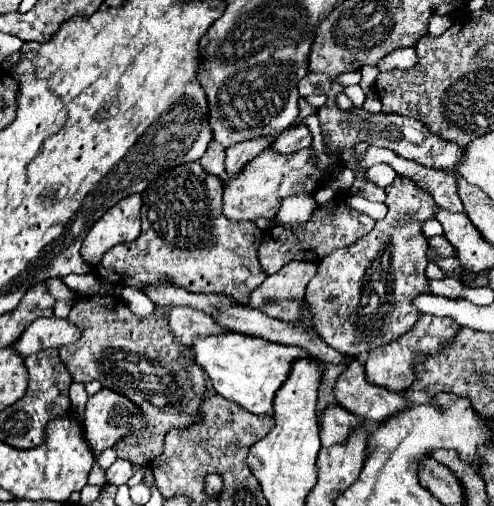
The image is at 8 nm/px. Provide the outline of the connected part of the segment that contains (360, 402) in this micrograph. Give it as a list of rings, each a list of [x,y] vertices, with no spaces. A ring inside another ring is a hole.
[[[356,356],[348,360],[346,370],[338,376],[332,392],[342,408],[368,420],[370,424],[380,424],[388,416],[400,412],[400,408],[404,410],[410,406],[410,402],[404,400],[404,394],[370,384],[364,374],[364,364]]]

